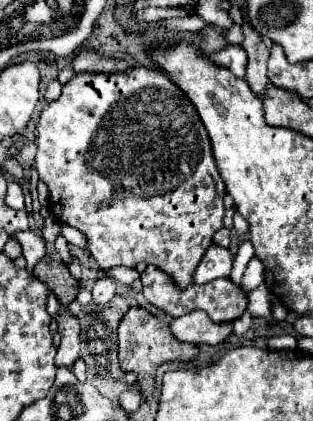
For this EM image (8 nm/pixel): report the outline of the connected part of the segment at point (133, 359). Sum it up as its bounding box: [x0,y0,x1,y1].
[119,307,199,397]

